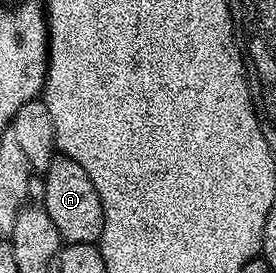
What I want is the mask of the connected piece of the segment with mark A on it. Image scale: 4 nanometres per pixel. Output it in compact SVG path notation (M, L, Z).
M60 154L57 160L52 160L48 164L48 169L42 172L45 186L45 198L42 203L44 213L54 222L54 230L58 230L61 241L64 244L96 244L99 241L104 229L104 215L102 214L102 202L82 166L74 162L70 157Z

